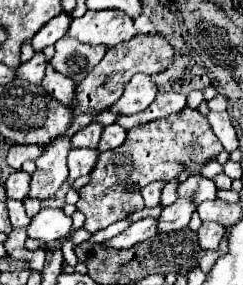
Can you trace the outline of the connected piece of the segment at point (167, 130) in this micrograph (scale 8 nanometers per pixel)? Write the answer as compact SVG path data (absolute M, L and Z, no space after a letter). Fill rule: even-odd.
M184 108L166 118L158 118L130 128L126 142L122 146L98 156L96 166L90 174L90 184L78 190L80 202L76 204L76 208L86 216L84 230L98 232L110 226L112 222L122 220L126 214L144 208L144 200L140 192L132 192L132 194L126 192L128 184L138 184L142 188L154 180L162 180L162 182L176 180L184 172L188 176L200 174L200 168L210 160L214 160L220 152L222 152L222 144L214 136L208 118L194 108ZM190 142L198 142L202 148L202 152L194 158L180 152L180 144L190 144Z

